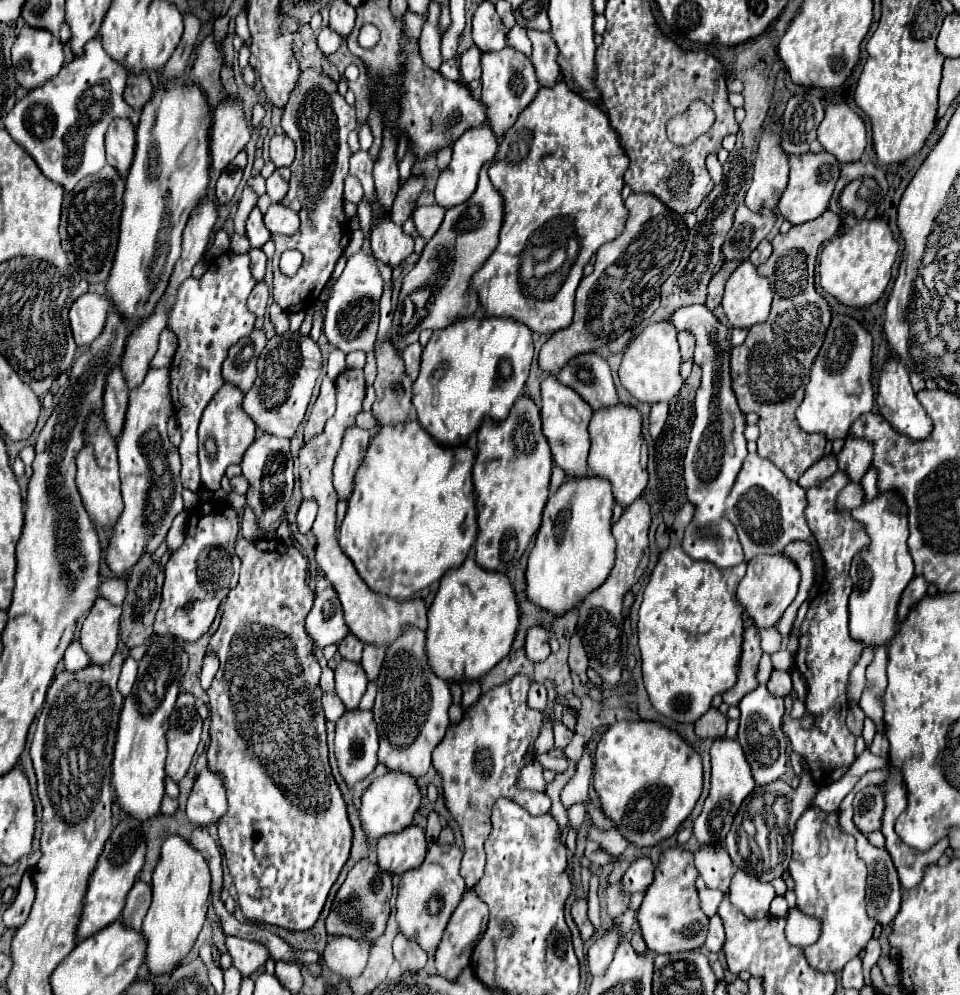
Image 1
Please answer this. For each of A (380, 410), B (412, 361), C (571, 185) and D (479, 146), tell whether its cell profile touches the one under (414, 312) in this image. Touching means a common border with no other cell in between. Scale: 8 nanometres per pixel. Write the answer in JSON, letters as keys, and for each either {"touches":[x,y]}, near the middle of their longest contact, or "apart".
{"A":{"touches":[394,346]},"B":{"touches":[409,345]},"C":{"touches":[497,239]},"D":{"touches":[474,190]}}

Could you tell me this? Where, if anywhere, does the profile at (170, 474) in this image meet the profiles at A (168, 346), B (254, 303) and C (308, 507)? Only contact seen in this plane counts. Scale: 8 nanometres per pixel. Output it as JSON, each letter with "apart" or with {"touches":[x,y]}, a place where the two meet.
{"A":{"touches":[160,367]},"B":"apart","C":"apart"}

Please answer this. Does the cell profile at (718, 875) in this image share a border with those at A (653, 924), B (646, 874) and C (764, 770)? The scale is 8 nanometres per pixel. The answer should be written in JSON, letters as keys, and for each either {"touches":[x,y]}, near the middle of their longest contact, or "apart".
{"A":{"touches":[694,864]},"B":"apart","C":"apart"}

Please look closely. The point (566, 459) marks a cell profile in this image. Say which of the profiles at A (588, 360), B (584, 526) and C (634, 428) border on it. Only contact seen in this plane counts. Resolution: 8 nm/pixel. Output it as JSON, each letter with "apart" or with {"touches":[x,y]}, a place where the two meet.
{"A":{"touches":[576,393]},"B":{"touches":[577,477]},"C":{"touches":[589,443]}}

